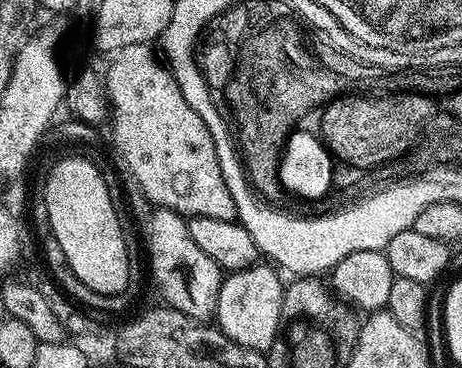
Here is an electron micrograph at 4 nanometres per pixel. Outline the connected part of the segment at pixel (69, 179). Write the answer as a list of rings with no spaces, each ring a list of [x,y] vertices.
[[[77,156],[55,161],[44,184],[48,230],[56,236],[60,248],[64,248],[72,272],[76,272],[92,292],[126,294],[131,284],[128,248],[118,219],[120,210],[113,206],[108,184],[96,164]]]

